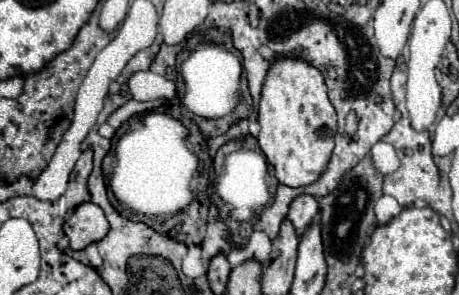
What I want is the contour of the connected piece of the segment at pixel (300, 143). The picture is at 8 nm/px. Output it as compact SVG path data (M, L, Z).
M280 58L266 76L258 110L258 146L280 184L302 188L320 178L334 150L336 110L332 108L318 68L302 58Z

